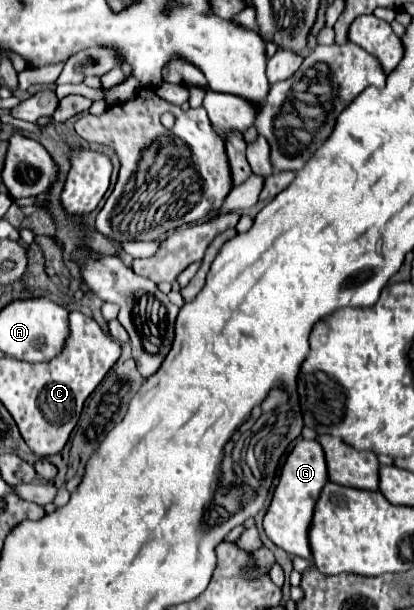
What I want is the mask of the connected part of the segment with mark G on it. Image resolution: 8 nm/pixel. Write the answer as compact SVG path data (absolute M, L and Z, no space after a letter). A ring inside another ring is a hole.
M299 440L293 452L287 456L271 506L263 518L263 528L267 536L287 554L301 556L305 560L313 558L311 546L309 546L309 530L313 522L315 504L327 482L329 482L329 474L327 474L327 462L325 462L325 452L321 444L315 440Z

